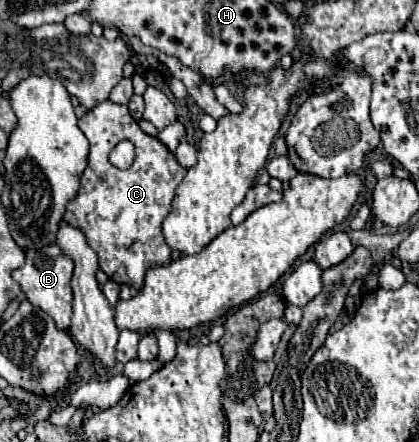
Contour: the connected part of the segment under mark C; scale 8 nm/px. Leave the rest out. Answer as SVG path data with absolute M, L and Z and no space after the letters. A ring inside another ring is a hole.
M107 99L107 101L99 103L97 107L89 109L89 113L79 119L79 129L87 135L87 139L91 143L89 163L81 177L81 189L79 189L77 197L69 203L63 221L69 223L71 227L83 231L89 247L99 257L99 267L107 273L109 279L113 279L119 285L135 287L139 291L143 287L143 279L149 269L171 263L171 247L167 245L167 241L161 233L161 223L171 211L175 189L183 181L187 169L177 163L173 153L157 137L151 137L141 131L139 123L129 115L127 105L117 105ZM123 139L129 139L135 145L135 161L129 169L117 169L109 163L111 149Z

